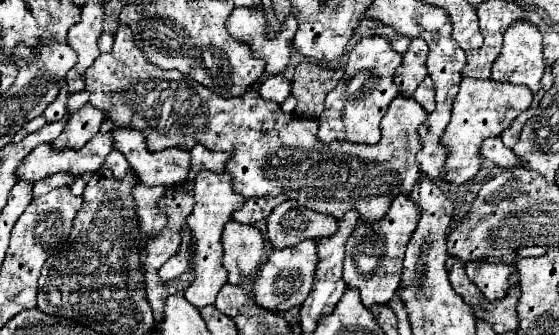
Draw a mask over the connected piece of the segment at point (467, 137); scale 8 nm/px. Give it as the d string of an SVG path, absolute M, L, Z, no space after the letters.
M463 78L459 94L453 100L453 114L451 122L443 134L443 144L449 148L449 158L445 164L443 180L451 184L463 184L471 180L483 162L479 148L485 138L501 136L505 128L511 126L517 114L527 110L533 102L533 92L525 86L515 86L509 82L495 82L495 80L477 80L477 78Z

